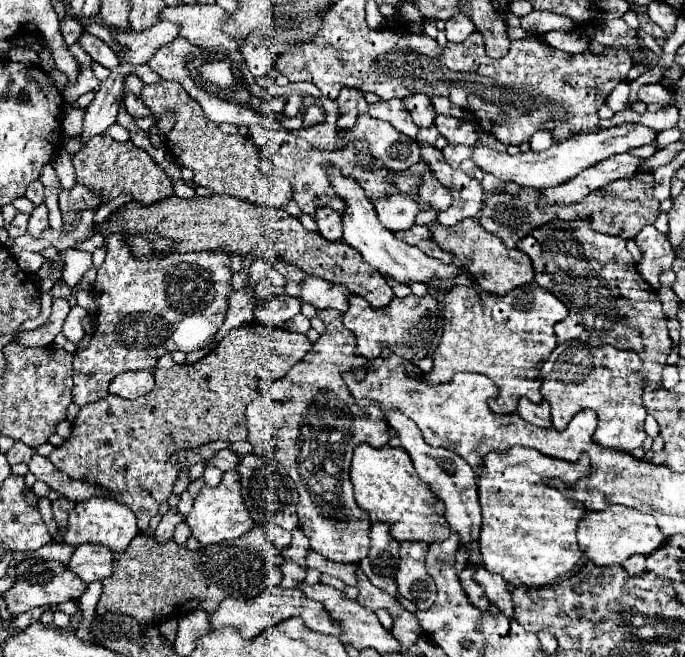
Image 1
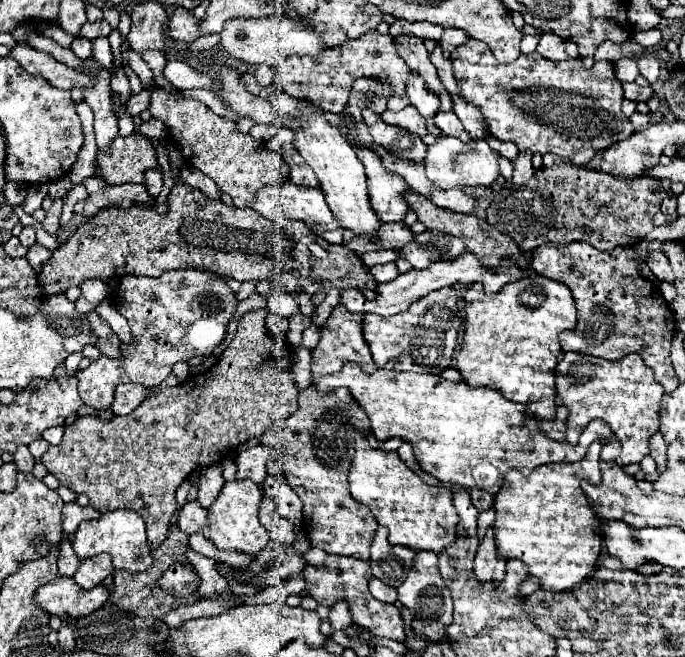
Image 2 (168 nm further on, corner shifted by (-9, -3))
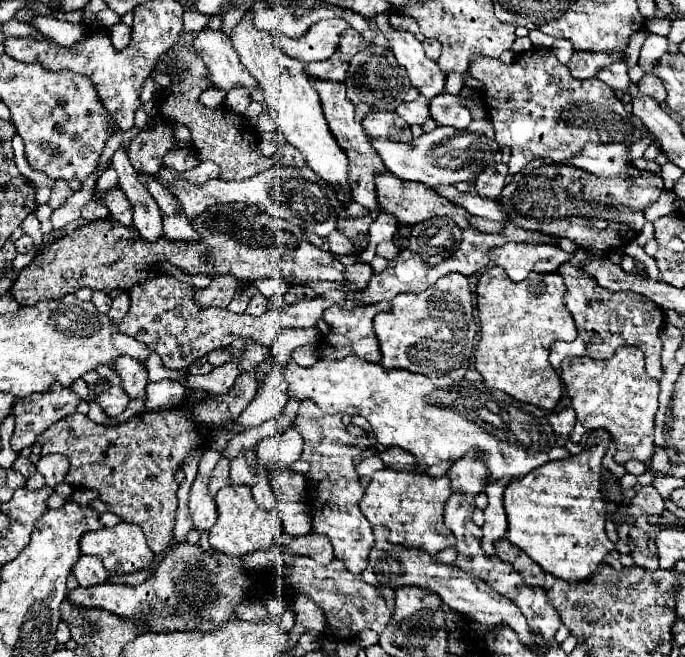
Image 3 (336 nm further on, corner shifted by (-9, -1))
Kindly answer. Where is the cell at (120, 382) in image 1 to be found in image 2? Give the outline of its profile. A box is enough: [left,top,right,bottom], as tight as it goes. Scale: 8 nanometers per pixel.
[112,384,148,416]

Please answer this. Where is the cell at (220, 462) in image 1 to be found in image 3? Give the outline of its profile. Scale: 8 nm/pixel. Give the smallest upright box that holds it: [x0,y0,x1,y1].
[256,428,304,474]

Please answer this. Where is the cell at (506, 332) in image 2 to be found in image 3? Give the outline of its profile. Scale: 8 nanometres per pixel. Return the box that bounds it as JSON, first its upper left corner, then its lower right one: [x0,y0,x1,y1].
[476,268,576,410]

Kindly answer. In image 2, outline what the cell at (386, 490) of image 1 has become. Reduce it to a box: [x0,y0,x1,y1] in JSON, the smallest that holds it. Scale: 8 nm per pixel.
[350,436,458,554]

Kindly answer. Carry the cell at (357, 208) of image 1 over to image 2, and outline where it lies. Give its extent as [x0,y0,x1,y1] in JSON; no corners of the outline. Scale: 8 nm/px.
[270,88,382,236]

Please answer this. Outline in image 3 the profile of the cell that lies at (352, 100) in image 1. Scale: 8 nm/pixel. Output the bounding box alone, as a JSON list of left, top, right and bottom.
[346,46,410,122]

